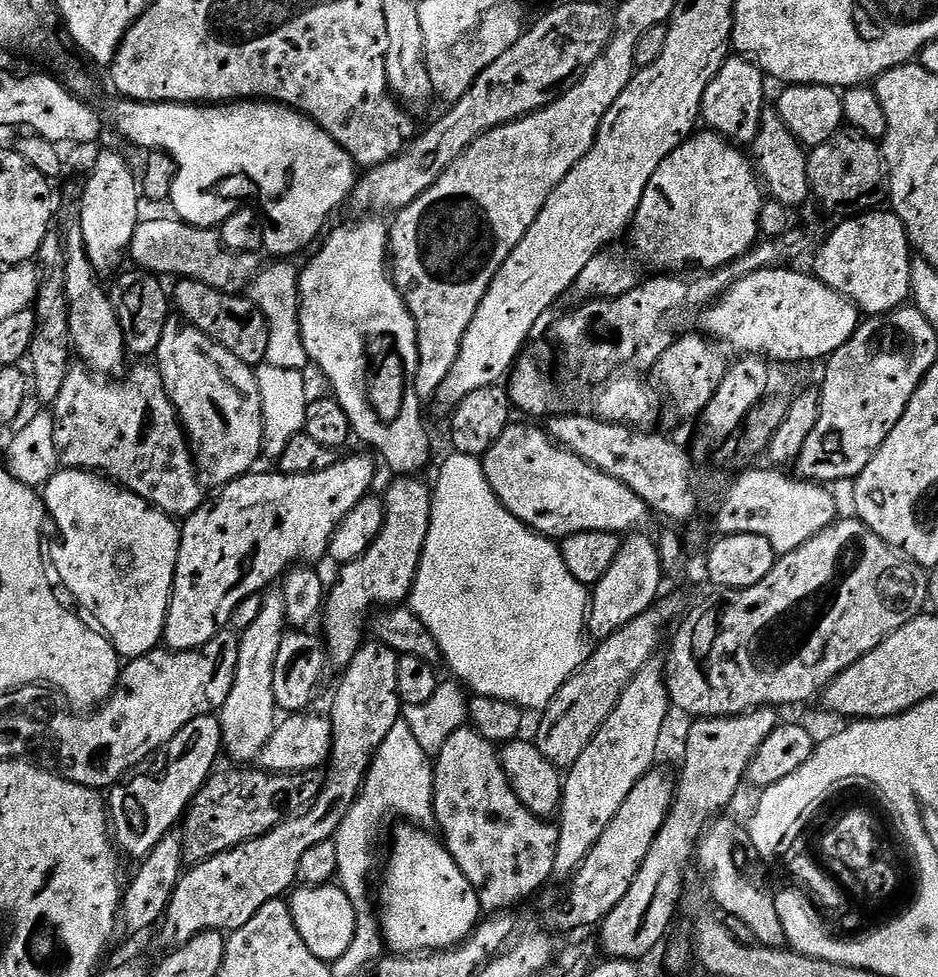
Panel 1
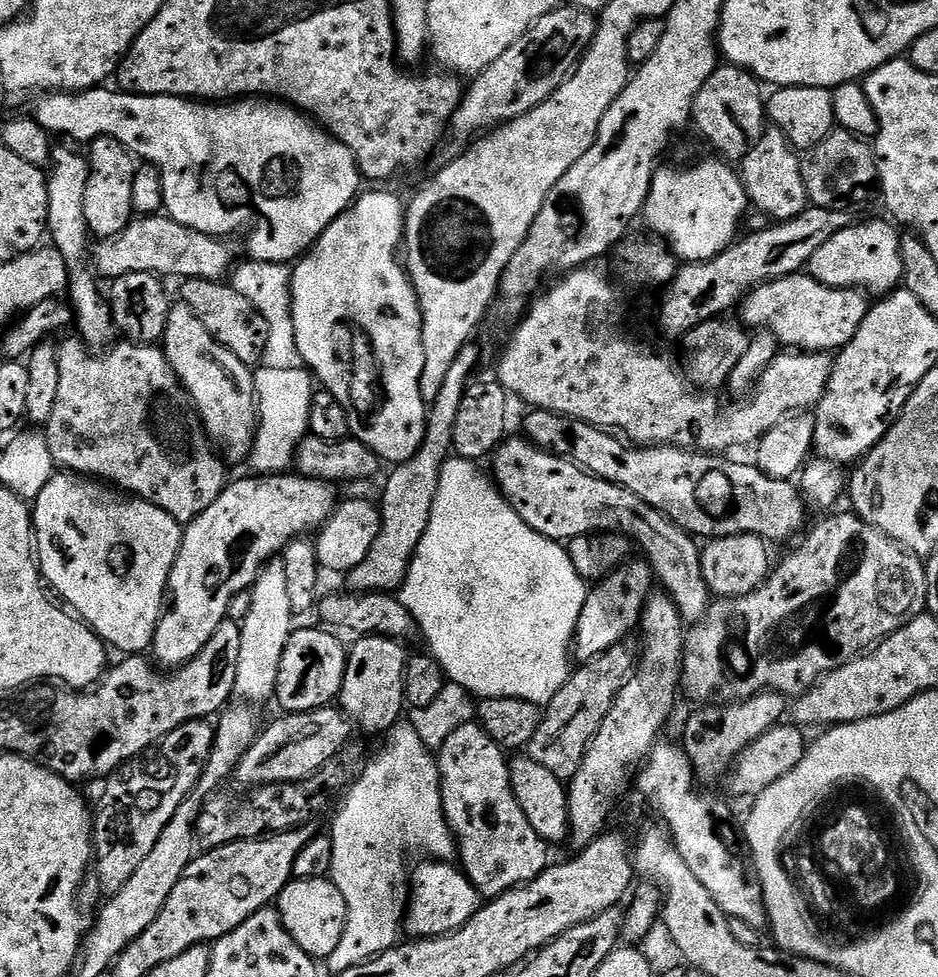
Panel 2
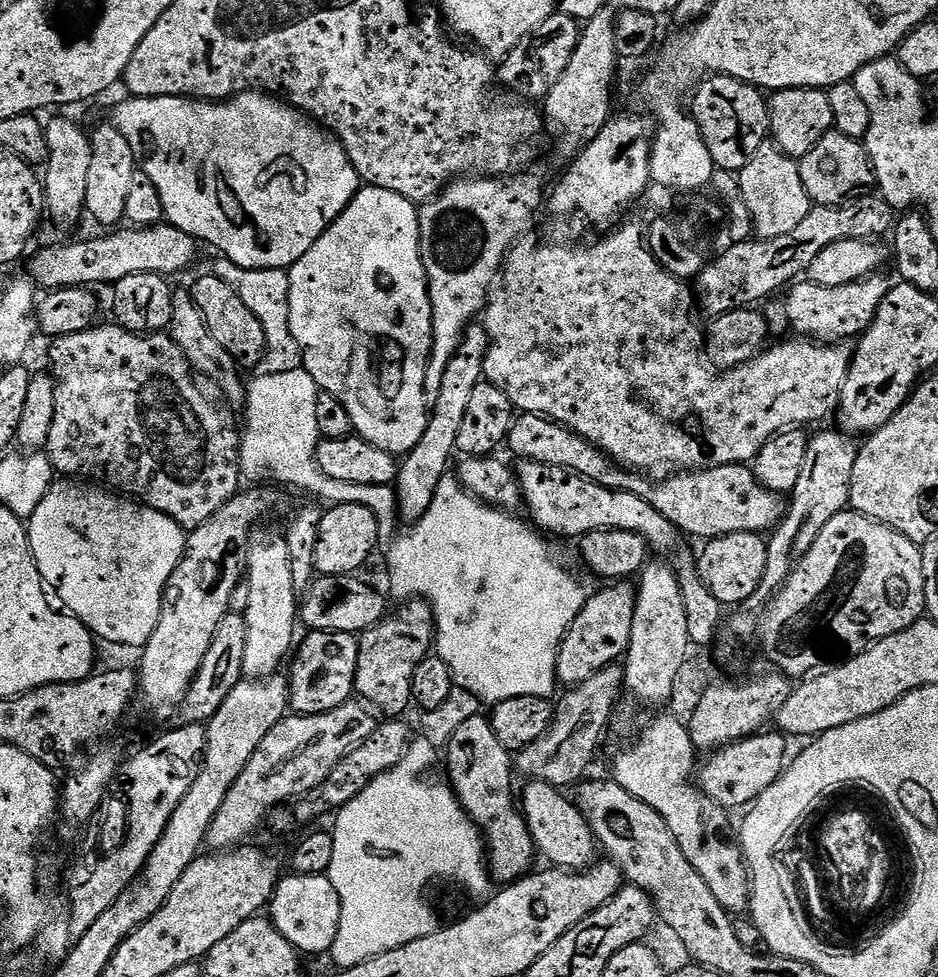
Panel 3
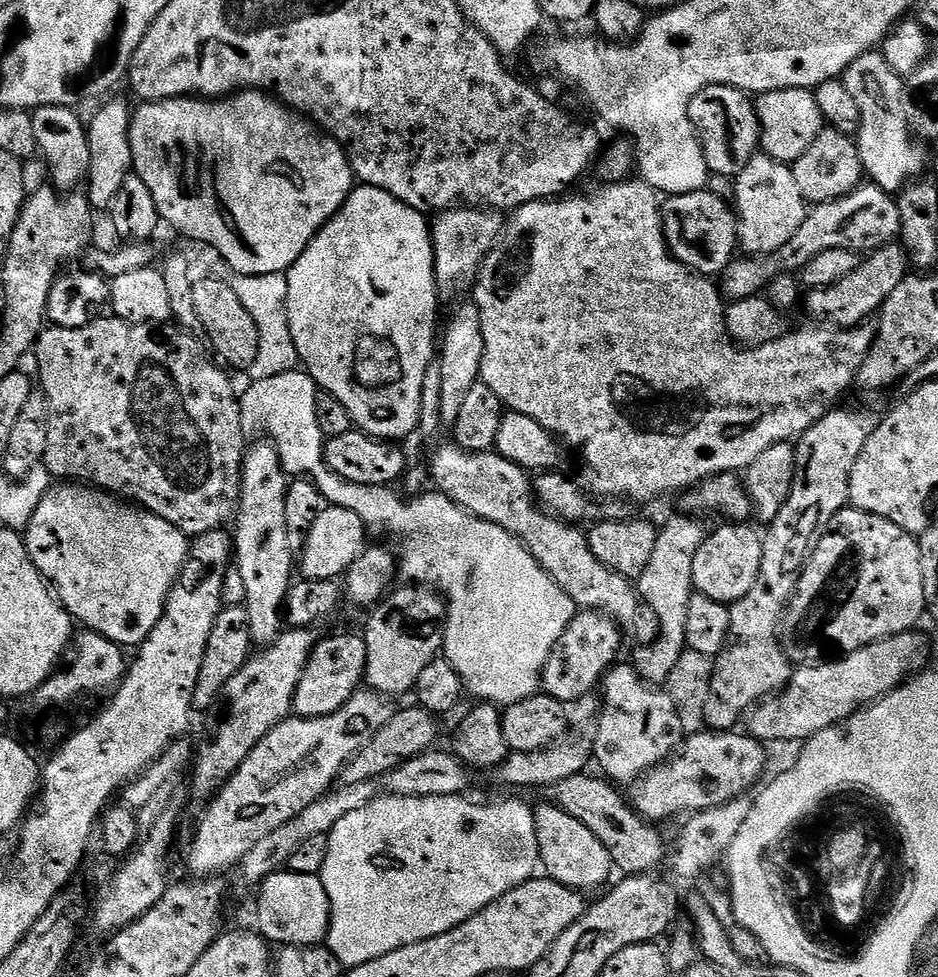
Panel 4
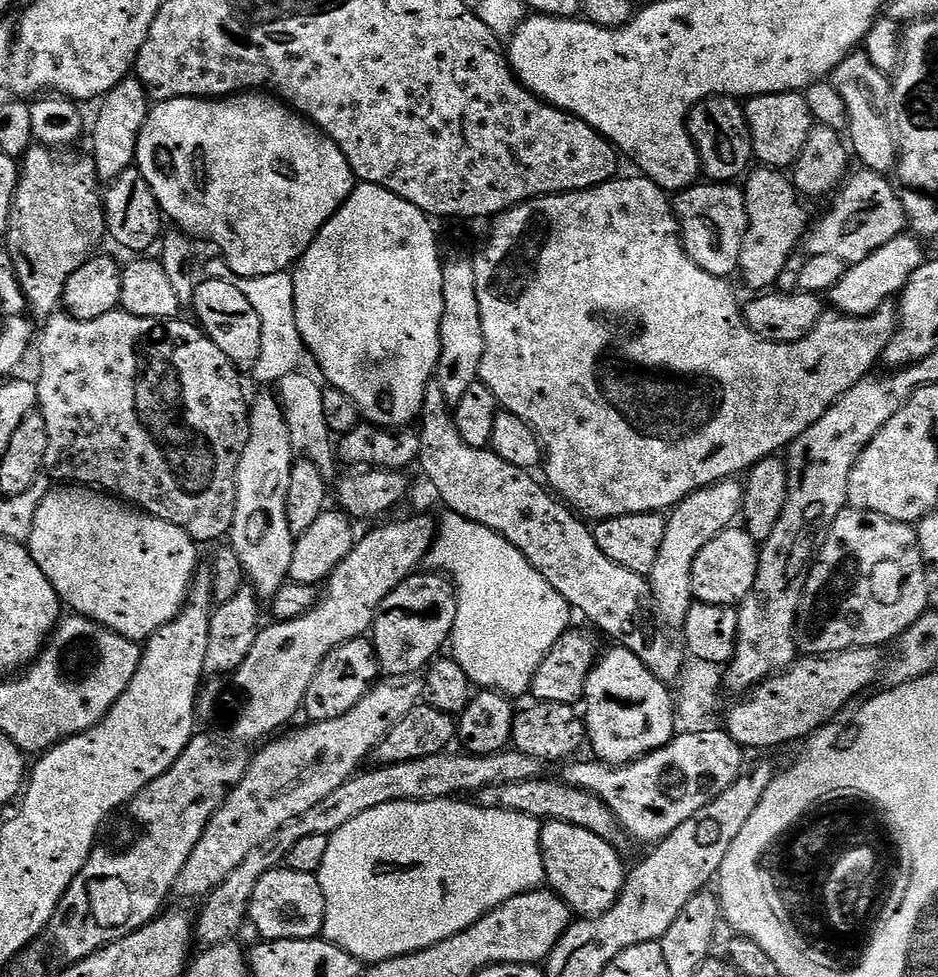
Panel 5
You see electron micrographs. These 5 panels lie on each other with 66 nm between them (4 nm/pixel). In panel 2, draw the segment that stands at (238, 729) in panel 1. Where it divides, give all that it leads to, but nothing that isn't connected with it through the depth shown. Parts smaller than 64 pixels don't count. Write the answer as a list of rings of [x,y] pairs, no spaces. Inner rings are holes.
[[[272,562],[260,573],[252,585],[252,605],[250,614],[240,624],[242,651],[238,653],[238,678],[235,695],[249,705],[271,701],[276,694],[278,666],[282,662],[282,650],[294,631],[294,613],[290,606],[290,597],[286,591],[286,574],[283,563]]]

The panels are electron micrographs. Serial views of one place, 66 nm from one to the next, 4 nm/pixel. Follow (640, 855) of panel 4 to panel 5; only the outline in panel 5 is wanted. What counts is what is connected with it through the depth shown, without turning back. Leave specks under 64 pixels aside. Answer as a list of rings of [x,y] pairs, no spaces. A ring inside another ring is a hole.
[[[537,778],[526,782],[510,782],[483,788],[478,793],[478,803],[482,808],[497,808],[507,812],[526,814],[541,822],[550,820],[570,822],[574,826],[582,826],[582,830],[590,830],[594,834],[598,834],[598,838],[602,838],[606,842],[617,846],[623,845],[623,840],[626,840],[624,829],[616,821],[614,813],[597,796],[581,788],[565,784],[560,778],[544,779]]]

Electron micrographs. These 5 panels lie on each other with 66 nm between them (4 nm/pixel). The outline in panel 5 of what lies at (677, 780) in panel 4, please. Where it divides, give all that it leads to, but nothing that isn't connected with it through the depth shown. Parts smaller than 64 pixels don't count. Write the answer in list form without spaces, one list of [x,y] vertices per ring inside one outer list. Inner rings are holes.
[[[728,731],[673,736],[666,746],[626,764],[613,766],[595,758],[585,764],[569,763],[562,773],[565,784],[594,794],[616,816],[629,837],[655,846],[666,839],[686,818],[694,818],[702,806],[730,790],[745,771],[745,749]],[[572,764],[572,765],[571,765]],[[612,767],[612,768],[611,768]]]

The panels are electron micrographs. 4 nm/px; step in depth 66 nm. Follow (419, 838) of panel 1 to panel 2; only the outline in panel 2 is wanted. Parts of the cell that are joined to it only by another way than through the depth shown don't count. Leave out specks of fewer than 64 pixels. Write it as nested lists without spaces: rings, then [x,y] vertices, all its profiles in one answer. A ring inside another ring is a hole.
[[[420,862],[424,864],[415,865],[414,871],[410,876],[410,903],[406,908],[406,932],[409,937],[412,938],[427,938],[430,936],[445,936],[446,934],[450,934],[451,932],[457,932],[462,926],[466,926],[466,922],[470,922],[472,920],[472,915],[478,911],[482,906],[482,897],[480,895],[479,890],[472,885],[472,881],[468,879],[467,876],[464,875],[463,871],[459,867],[451,868],[453,865],[448,862]]]

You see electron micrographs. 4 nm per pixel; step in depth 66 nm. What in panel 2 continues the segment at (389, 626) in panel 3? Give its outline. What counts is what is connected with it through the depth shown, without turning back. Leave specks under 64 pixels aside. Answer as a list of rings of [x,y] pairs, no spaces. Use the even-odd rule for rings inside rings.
[[[362,636],[356,645],[348,648],[346,678],[342,682],[339,707],[345,716],[364,732],[391,733],[395,724],[401,723],[406,712],[404,675],[408,665],[409,649],[398,640],[385,636]]]

